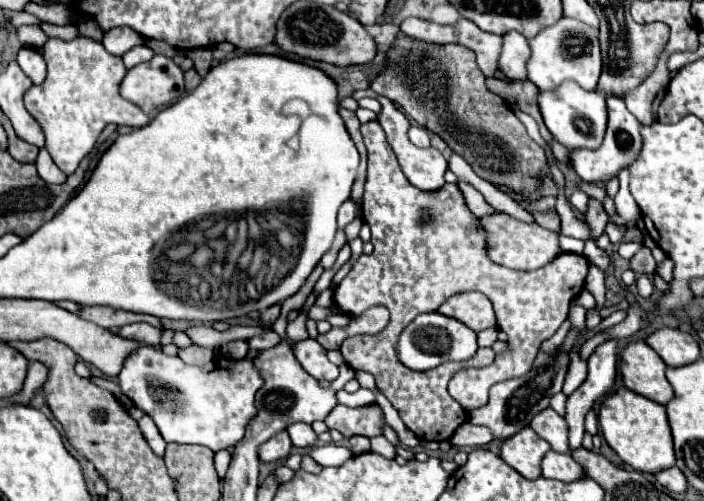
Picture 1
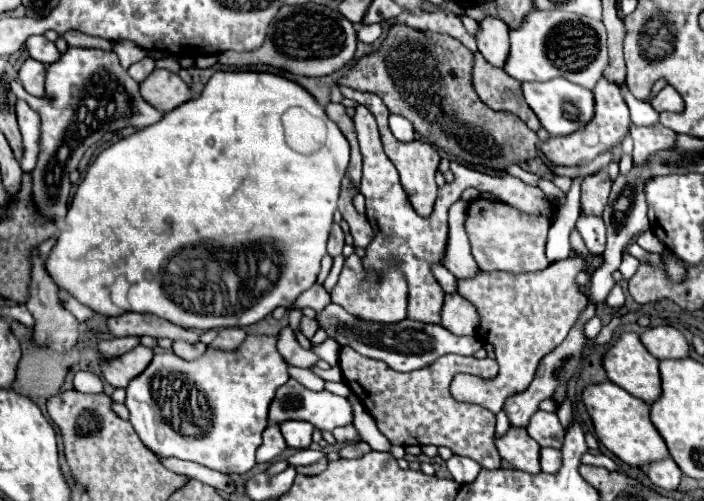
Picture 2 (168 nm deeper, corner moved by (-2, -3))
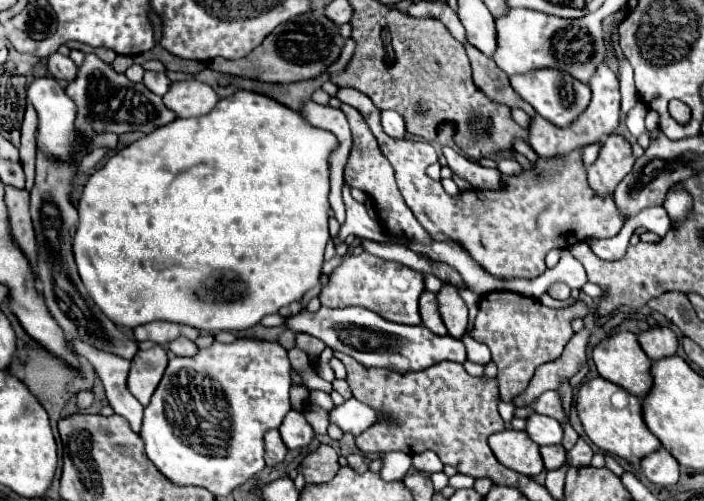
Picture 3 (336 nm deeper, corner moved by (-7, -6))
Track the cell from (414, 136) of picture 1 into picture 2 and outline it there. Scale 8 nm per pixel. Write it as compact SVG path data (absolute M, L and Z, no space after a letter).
M390 114L390 130L402 142L416 140L416 132L414 132L412 124L408 120L404 120L402 116L398 116L398 114Z

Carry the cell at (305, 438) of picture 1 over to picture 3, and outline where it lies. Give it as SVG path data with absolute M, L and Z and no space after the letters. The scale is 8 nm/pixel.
M289 411L279 427L279 433L287 445L287 449L299 449L299 447L307 447L311 443L311 439L315 437L313 427L307 423L307 419L297 413L297 411Z

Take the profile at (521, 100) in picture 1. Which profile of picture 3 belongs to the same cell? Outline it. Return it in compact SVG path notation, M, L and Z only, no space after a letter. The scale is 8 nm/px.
M465 43L465 51L467 51L467 57L471 61L471 67L473 67L473 81L475 85L493 101L499 101L507 107L519 107L523 109L529 117L535 115L533 107L529 107L529 103L525 103L515 91L513 87L509 85L509 79L505 75L505 71L501 71L495 61L487 55L483 55L479 49L475 49L473 45Z

